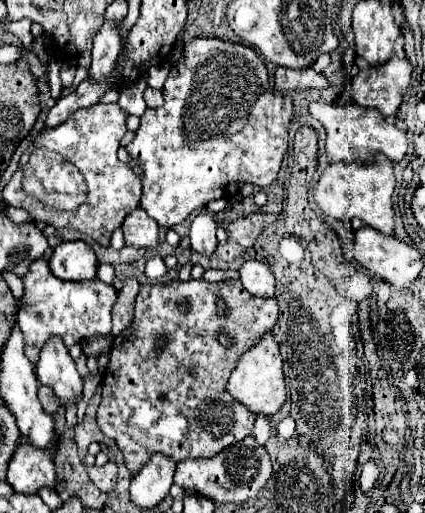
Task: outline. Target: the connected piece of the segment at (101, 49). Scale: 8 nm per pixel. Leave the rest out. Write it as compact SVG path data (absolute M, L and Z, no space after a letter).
M105 22L105 26L97 32L93 40L91 68L87 76L95 82L105 80L117 64L117 58L121 52L121 38L119 38L117 26L119 26L117 22Z

